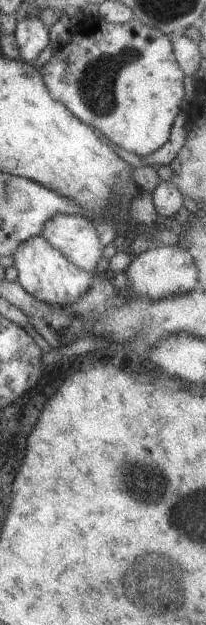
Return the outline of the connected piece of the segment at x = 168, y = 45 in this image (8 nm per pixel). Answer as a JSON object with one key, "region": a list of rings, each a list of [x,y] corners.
{"region":[[[85,17],[80,25],[72,28],[70,33],[72,36],[68,38],[62,49],[53,53],[51,61],[43,69],[39,69],[42,73],[45,86],[49,89],[53,99],[63,103],[80,121],[83,121],[87,126],[97,131],[97,134],[101,133],[101,135],[109,139],[115,146],[127,150],[131,154],[149,156],[155,151],[158,151],[163,145],[166,145],[169,142],[175,118],[182,111],[181,103],[185,99],[184,83],[186,77],[186,74],[181,70],[175,58],[174,48],[169,37],[161,33],[161,31],[144,25],[137,19],[133,19],[127,24],[107,24],[99,17]]]}

